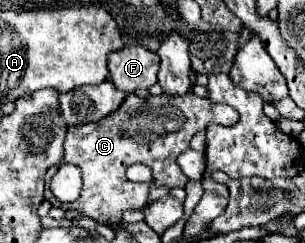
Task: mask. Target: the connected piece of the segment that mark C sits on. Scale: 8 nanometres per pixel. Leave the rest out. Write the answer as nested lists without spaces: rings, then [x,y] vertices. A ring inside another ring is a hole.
[[[133,93],[127,95],[123,105],[107,115],[103,121],[91,123],[91,125],[71,125],[67,129],[65,137],[65,151],[63,151],[63,163],[73,163],[81,167],[83,171],[83,189],[77,201],[73,203],[59,203],[49,189],[49,181],[53,173],[59,169],[59,165],[53,165],[47,169],[43,181],[45,181],[45,199],[53,207],[61,207],[65,211],[75,209],[89,219],[97,223],[119,223],[123,217],[123,211],[129,209],[143,209],[147,205],[149,197],[149,185],[145,183],[131,183],[125,177],[125,169],[133,163],[149,165],[153,171],[155,185],[163,187],[185,187],[187,177],[177,165],[177,155],[189,149],[189,141],[197,131],[203,131],[209,123],[219,125],[235,125],[239,119],[239,113],[235,113],[229,105],[219,105],[211,101],[203,101],[201,97],[193,93],[185,93],[183,97],[169,97],[167,103],[157,103],[153,99],[141,99]]]

